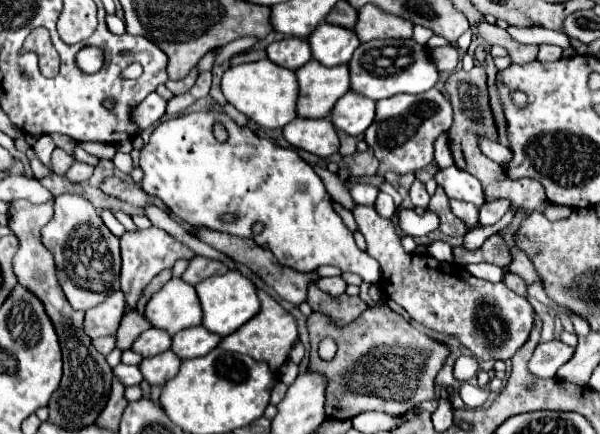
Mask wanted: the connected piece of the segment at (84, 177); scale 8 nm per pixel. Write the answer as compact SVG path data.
M74 163L74 167L70 167L70 171L66 173L70 181L74 183L84 183L92 177L94 173L94 165L84 165L84 163Z

